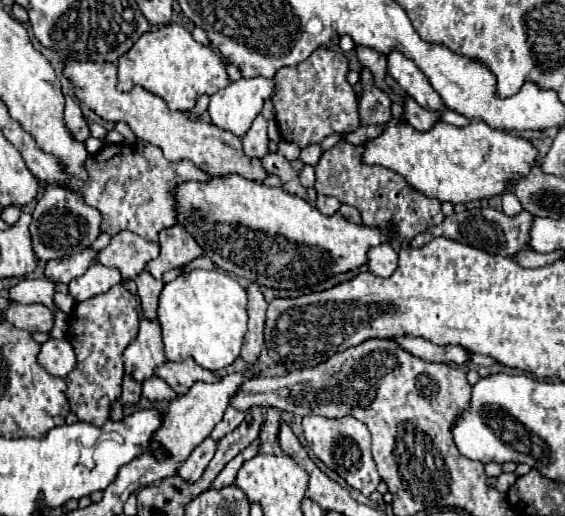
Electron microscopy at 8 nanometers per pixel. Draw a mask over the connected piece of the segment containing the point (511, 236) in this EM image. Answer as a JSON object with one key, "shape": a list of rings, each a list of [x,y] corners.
{"shape":[[[487,207],[487,209],[465,209],[465,211],[459,211],[451,217],[445,217],[445,221],[441,225],[435,225],[435,227],[427,229],[425,233],[419,233],[409,245],[417,249],[435,237],[447,237],[447,239],[453,239],[453,241],[459,241],[465,245],[473,245],[477,249],[485,249],[489,253],[501,253],[501,255],[515,257],[517,251],[529,249],[531,223],[533,223],[533,215],[527,211],[521,211],[513,217],[509,217],[503,211],[497,211],[491,207]]]}

